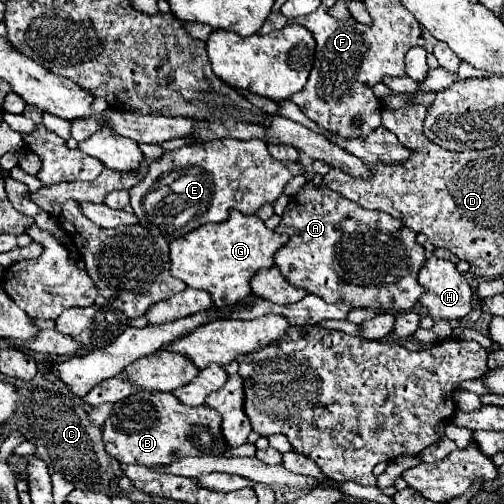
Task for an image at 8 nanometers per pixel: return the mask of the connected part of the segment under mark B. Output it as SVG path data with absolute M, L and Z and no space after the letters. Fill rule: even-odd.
M134 393L124 401L118 401L104 421L102 439L106 443L106 451L116 457L120 463L134 465L170 465L172 461L180 461L184 457L222 457L228 451L224 445L224 435L220 433L220 413L214 409L188 407L172 393Z

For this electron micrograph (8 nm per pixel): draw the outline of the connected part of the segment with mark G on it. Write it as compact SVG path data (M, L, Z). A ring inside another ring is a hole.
M236 209L230 211L230 217L224 223L208 223L202 225L194 231L190 231L184 237L178 237L170 243L170 275L184 281L188 287L194 289L204 289L212 295L214 307L224 309L234 305L236 301L240 301L242 297L250 295L250 279L254 277L254 273L258 269L268 269L274 265L274 253L288 241L288 235L280 235L274 229L268 229L264 225L264 221L258 215L244 215Z

